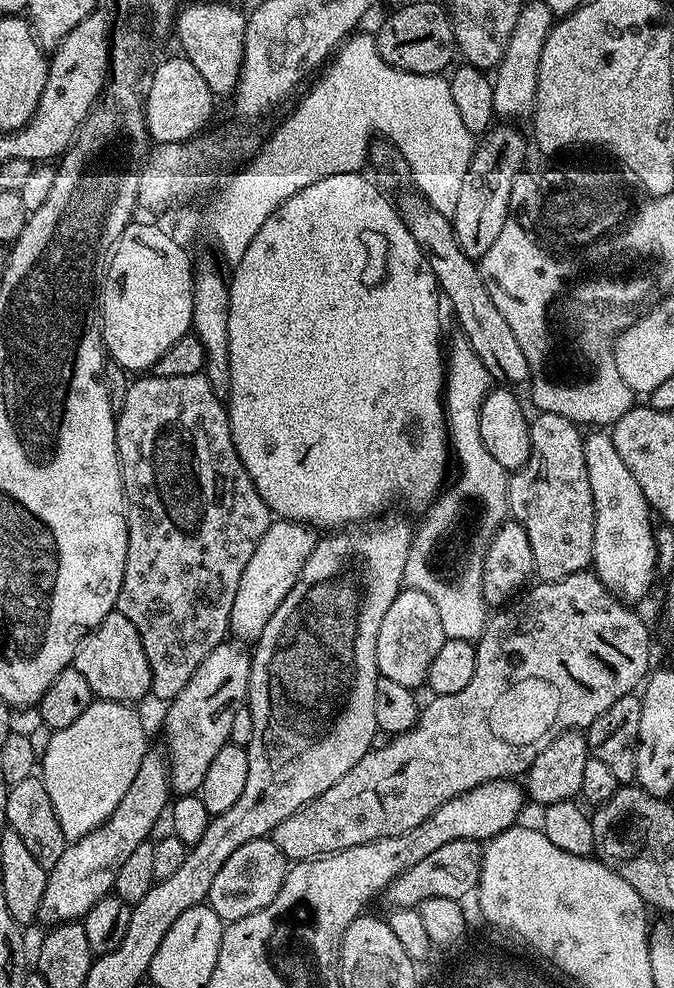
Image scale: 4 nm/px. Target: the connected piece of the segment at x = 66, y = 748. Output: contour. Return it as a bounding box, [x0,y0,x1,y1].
[38,699,150,841]

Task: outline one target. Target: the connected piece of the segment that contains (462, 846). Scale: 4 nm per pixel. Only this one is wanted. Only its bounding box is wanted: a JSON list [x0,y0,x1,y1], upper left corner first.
[382,840,484,909]

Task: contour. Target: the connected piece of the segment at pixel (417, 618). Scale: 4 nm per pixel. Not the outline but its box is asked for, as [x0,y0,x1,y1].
[376,588,445,690]

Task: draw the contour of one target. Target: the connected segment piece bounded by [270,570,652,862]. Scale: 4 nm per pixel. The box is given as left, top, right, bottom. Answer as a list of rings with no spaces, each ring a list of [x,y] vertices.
[[[592,570],[575,572],[561,580],[533,583],[527,591],[517,595],[507,606],[501,607],[496,617],[493,615],[487,621],[484,631],[475,641],[474,678],[470,678],[470,683],[463,690],[458,690],[458,694],[432,696],[429,704],[419,709],[416,724],[410,731],[395,733],[389,739],[388,744],[382,746],[382,750],[367,752],[358,762],[358,766],[354,766],[350,774],[342,774],[342,778],[338,778],[338,782],[334,782],[334,786],[326,790],[326,794],[314,798],[306,806],[302,806],[302,810],[290,814],[286,822],[278,822],[270,838],[289,861],[314,860],[317,856],[329,856],[332,852],[346,850],[350,846],[358,846],[366,842],[374,842],[378,838],[390,838],[394,834],[414,830],[414,826],[418,826],[427,816],[434,814],[438,806],[450,802],[450,798],[460,796],[463,792],[469,792],[474,786],[482,786],[491,780],[523,777],[528,767],[534,762],[534,758],[538,758],[538,754],[542,754],[542,750],[546,750],[546,746],[550,746],[554,738],[558,738],[564,732],[587,730],[594,722],[594,718],[598,718],[598,714],[606,714],[606,710],[610,710],[610,706],[614,706],[618,698],[633,695],[645,683],[650,672],[648,663],[652,660],[652,636],[648,633],[647,622],[632,608],[635,607],[619,600]]]

